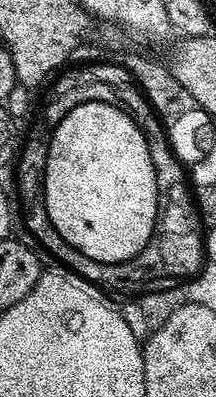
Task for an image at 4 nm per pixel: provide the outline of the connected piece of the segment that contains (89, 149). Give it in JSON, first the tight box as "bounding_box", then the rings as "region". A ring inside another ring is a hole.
{"bounding_box":[43,100,159,265],"region":[[[94,100],[69,110],[69,114],[65,114],[65,118],[61,118],[59,123],[54,125],[53,131],[50,133],[48,162],[43,169],[43,205],[47,208],[51,225],[55,227],[57,234],[61,234],[61,238],[65,238],[65,242],[69,242],[69,246],[81,250],[81,254],[85,254],[90,260],[96,260],[104,265],[108,260],[126,258],[137,245],[144,243],[145,238],[150,238],[155,229],[155,219],[159,213],[157,178],[153,170],[153,162],[149,158],[149,146],[145,142],[141,130],[131,121],[127,113],[119,108],[114,108],[111,104]]]}

